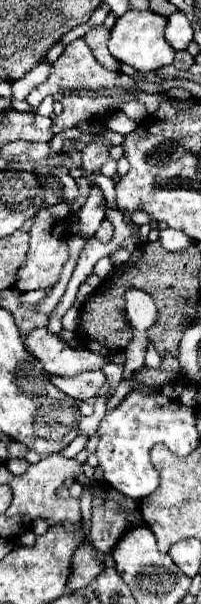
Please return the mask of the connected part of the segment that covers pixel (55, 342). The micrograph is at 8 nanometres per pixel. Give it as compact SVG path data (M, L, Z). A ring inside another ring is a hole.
M47 329L31 331L25 345L43 363L45 371L57 377L75 377L83 371L101 369L107 363L103 355L97 355L89 349L71 349Z

